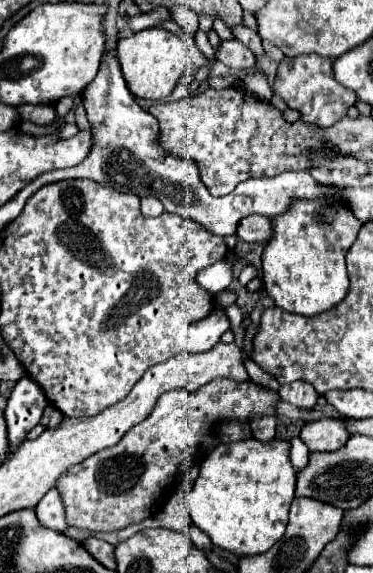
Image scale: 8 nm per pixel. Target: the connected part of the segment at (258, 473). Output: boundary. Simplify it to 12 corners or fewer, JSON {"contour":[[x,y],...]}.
{"contour":[[290,440],[218,444],[188,492],[214,546],[262,554],[286,530]]}

